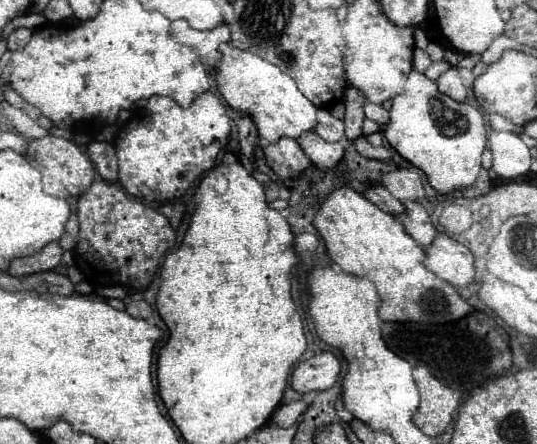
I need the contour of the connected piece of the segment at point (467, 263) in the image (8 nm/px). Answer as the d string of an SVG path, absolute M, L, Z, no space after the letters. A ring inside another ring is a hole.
M437 233L433 241L423 247L423 265L441 277L443 281L451 283L453 287L467 287L475 277L473 269L473 255L467 247L457 243L447 233Z

